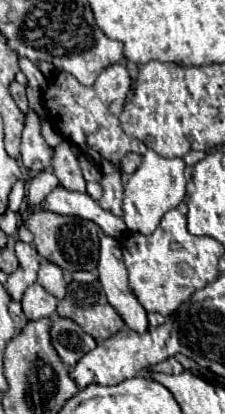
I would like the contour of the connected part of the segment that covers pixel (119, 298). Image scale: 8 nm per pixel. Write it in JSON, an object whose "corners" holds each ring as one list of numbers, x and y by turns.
{"corners":[[105,234,101,236,101,258,99,258,97,272,109,304,121,314,125,324,135,332,145,332,149,326,147,314,145,308,137,302,137,298,129,294,127,268,123,264,121,246,117,240]]}

